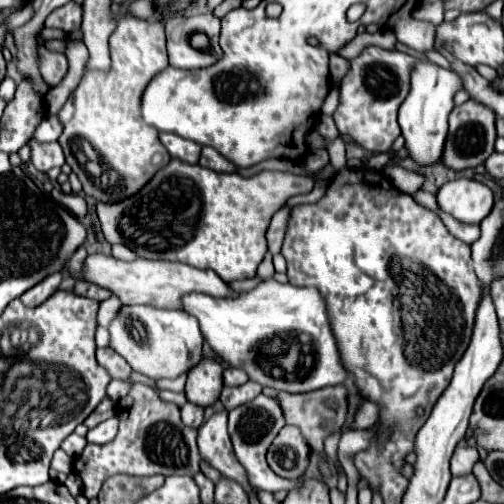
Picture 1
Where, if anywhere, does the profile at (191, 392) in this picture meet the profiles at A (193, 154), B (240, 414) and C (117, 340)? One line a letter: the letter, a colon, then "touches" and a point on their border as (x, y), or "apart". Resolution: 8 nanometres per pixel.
A: apart
B: apart
C: touches (194, 365)

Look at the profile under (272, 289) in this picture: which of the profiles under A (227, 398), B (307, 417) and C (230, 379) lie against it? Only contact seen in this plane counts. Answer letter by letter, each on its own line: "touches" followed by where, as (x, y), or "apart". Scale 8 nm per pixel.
A: touches (257, 383)
B: touches (308, 391)
C: touches (239, 368)

